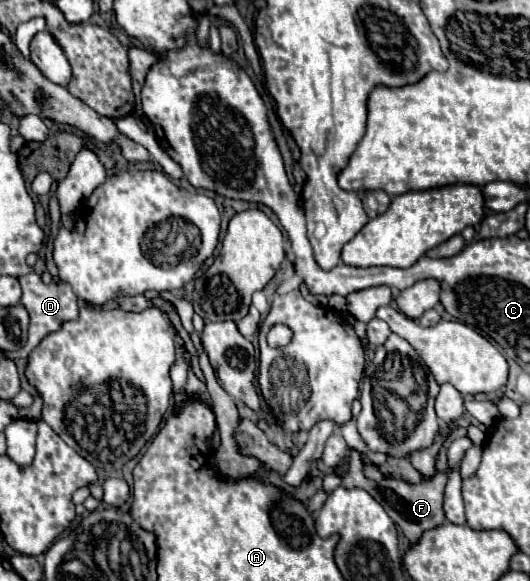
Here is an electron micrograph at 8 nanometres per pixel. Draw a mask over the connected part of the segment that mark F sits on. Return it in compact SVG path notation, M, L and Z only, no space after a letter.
M356 451L350 453L350 467L346 471L346 475L342 477L342 487L346 489L354 489L360 487L364 491L368 491L382 507L384 511L390 515L390 519L402 529L404 537L414 545L420 541L424 531L430 531L438 525L442 525L444 519L444 511L442 511L442 499L444 499L444 479L446 475L436 473L436 477L432 481L422 481L420 485L408 485L404 481L396 481L396 479L384 479L384 481L372 481L364 475L362 465L360 465L360 455Z

